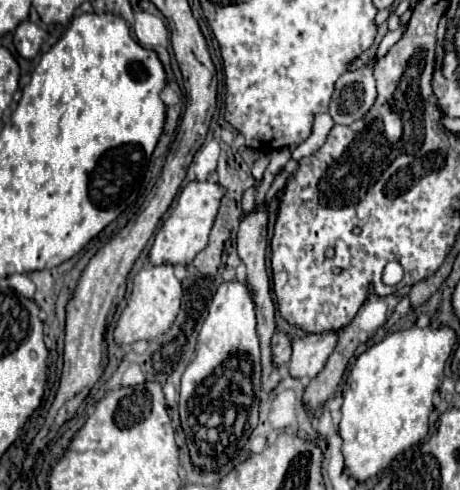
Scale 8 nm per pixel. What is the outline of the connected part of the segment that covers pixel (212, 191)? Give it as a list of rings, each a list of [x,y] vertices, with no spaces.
[[[191,181],[189,185],[183,187],[183,191],[179,193],[177,205],[175,209],[169,213],[167,221],[163,221],[161,229],[155,235],[155,241],[149,249],[149,261],[153,265],[189,265],[195,255],[199,251],[203,251],[207,247],[207,239],[209,239],[209,231],[213,227],[221,197],[223,197],[223,187],[217,183],[209,183],[209,181]]]

